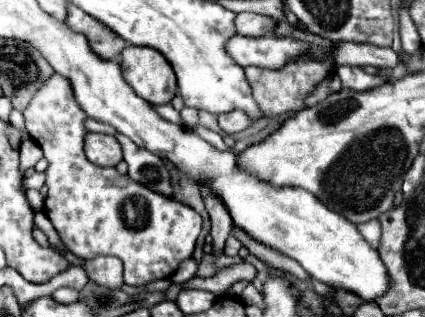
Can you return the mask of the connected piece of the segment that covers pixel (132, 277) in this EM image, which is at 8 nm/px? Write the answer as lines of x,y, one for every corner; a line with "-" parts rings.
52,74
40,86
36,96
32,96
28,108
24,110
26,130
32,136
32,140
42,148
44,158
48,160
46,168
48,196
44,200
44,214
54,224
64,246
78,258
90,260
100,254
118,256
124,262
124,282
128,286
146,286
152,280
170,278
176,272
178,264
192,256
196,238
202,230
202,218
186,204
156,194
144,188
142,184
136,184
130,176
120,174
116,168
102,168
88,162
84,156
86,118
88,116
84,116
84,110
76,104
76,98
72,96
72,84
68,84
60,74

